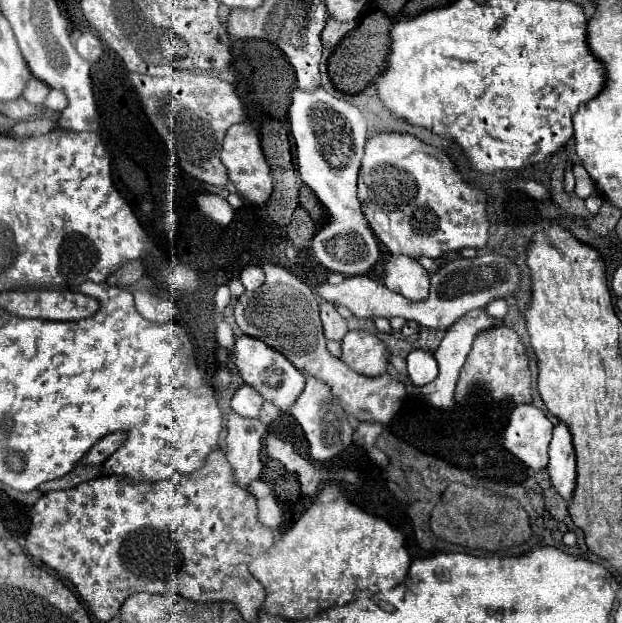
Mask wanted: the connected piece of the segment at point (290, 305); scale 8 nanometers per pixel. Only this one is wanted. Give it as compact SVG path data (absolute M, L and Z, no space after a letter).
M265 264L263 272L263 286L259 286L255 292L241 294L235 304L237 326L245 334L255 336L267 342L271 348L283 352L283 356L289 358L295 368L307 370L309 374L315 374L319 380L327 382L335 400L347 414L355 416L359 422L379 422L387 426L405 398L405 386L387 374L375 378L361 376L345 366L339 358L331 356L325 348L325 336L319 320L319 302L313 290L301 278L293 276L281 266Z

